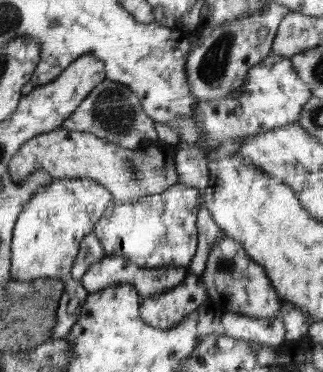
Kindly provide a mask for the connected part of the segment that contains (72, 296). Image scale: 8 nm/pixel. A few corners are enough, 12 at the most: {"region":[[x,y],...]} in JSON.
{"region":[[63,281],[57,322],[49,341],[66,337],[90,295],[81,281]]}

